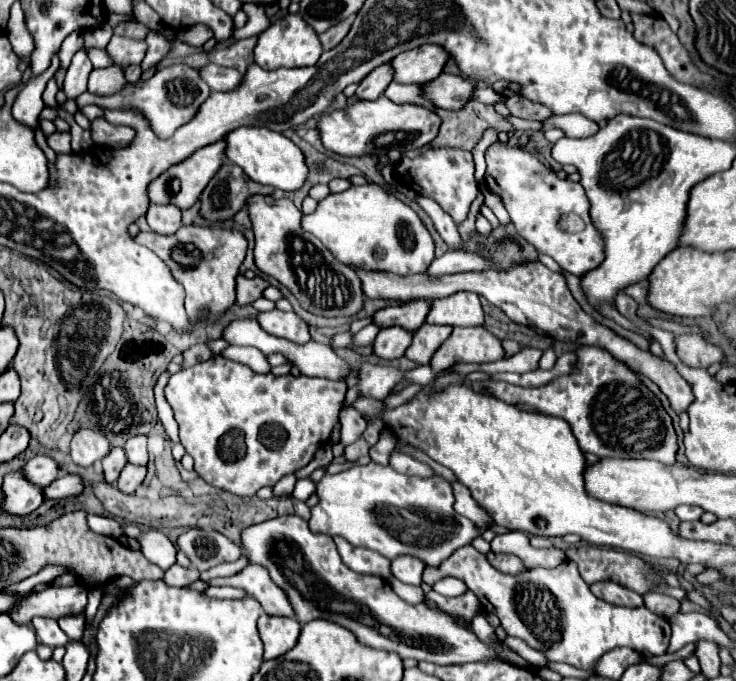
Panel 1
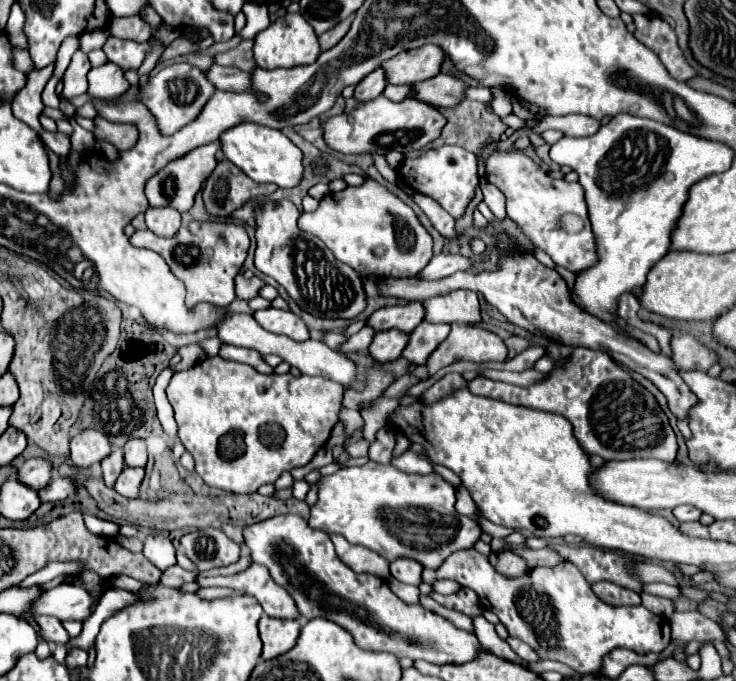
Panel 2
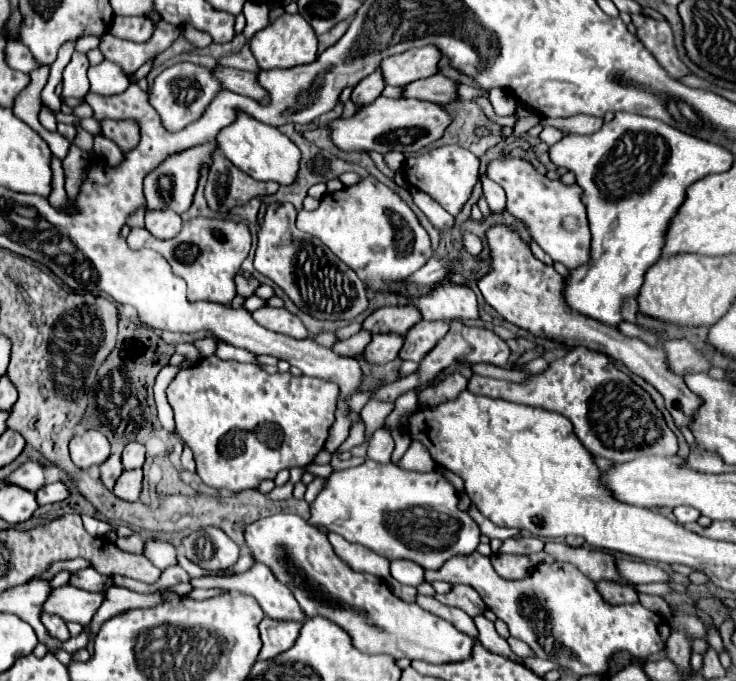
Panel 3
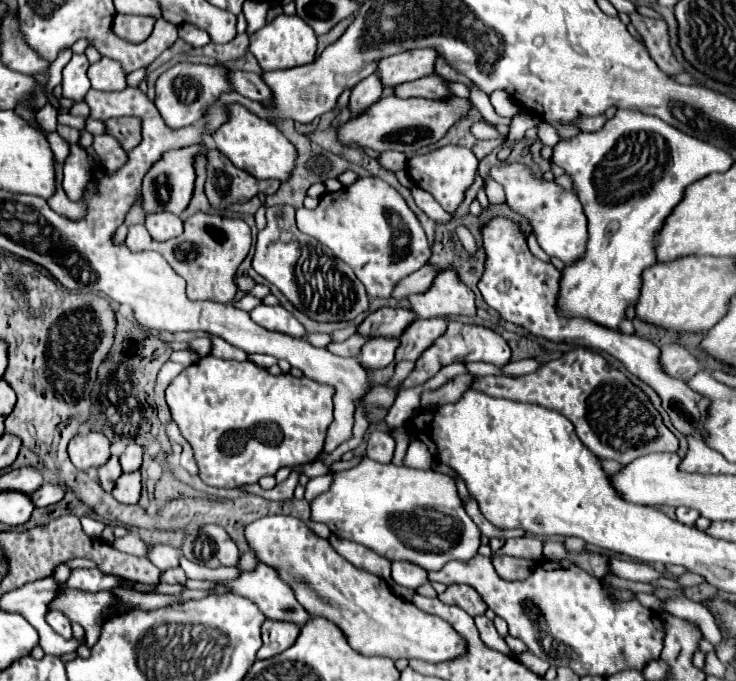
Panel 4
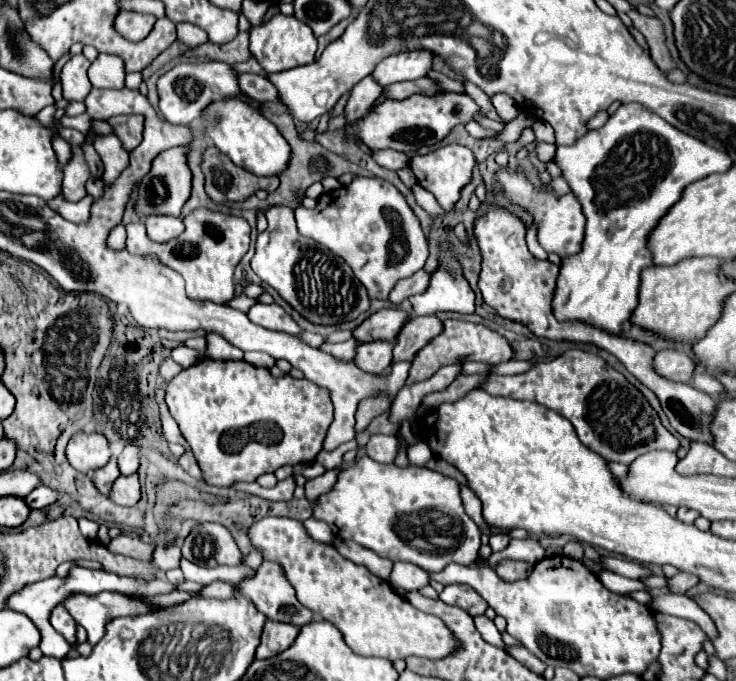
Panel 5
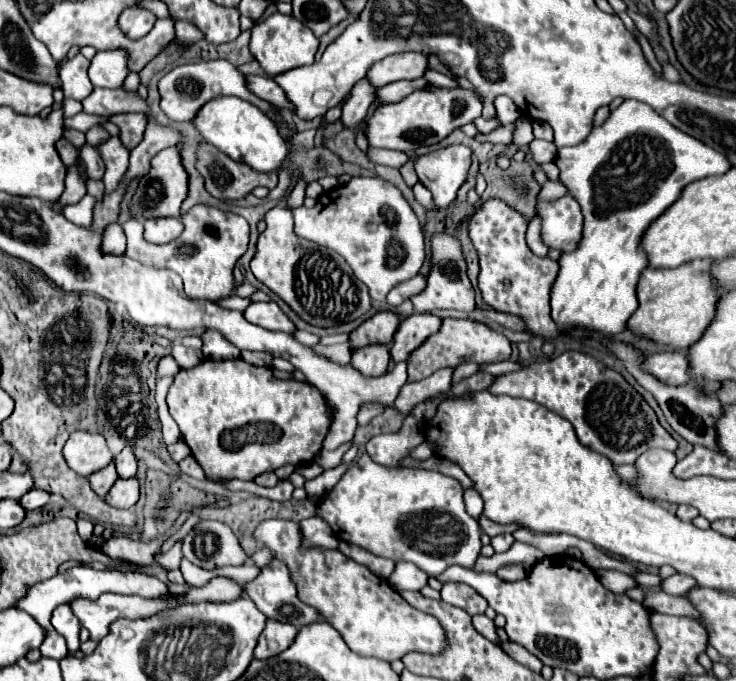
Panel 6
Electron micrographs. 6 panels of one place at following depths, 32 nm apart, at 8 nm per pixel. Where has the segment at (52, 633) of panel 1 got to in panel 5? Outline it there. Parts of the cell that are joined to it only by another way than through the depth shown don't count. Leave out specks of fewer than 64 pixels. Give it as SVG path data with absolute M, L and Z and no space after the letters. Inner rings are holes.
M56 606L52 610L52 616L50 616L50 624L72 644L72 648L78 646L78 640L76 640L76 620L72 618L72 614L64 608L64 606Z

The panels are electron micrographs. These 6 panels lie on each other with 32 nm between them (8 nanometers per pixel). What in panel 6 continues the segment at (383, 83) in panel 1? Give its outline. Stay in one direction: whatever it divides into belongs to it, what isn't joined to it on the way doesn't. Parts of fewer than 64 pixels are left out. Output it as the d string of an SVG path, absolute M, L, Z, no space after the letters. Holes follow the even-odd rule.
M364 78L352 88L350 98L342 106L342 118L340 120L342 120L344 128L356 130L360 126L360 122L364 120L364 116L368 114L368 108L372 102L374 102L374 88Z

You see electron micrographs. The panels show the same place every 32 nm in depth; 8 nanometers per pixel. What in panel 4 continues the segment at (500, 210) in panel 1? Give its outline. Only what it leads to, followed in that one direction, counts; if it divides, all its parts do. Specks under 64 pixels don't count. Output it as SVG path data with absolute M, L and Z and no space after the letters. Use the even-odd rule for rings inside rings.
M492 179L485 180L484 188L489 201L489 205L495 206L506 201L503 187Z

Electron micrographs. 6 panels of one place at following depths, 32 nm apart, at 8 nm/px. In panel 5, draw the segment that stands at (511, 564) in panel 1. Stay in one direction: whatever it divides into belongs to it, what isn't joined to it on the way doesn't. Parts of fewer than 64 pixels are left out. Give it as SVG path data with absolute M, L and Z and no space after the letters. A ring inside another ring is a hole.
M502 562L502 564L498 564L496 574L498 574L502 580L514 582L514 580L524 580L524 578L528 578L530 570L532 570L532 566L526 564L526 562Z

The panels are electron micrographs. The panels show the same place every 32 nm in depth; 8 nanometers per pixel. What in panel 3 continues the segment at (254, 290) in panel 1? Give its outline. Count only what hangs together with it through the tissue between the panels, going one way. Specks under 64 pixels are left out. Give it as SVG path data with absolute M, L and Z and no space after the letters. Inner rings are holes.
M236 276L236 290L242 298L248 298L254 294L254 290L260 286L256 278L246 278L246 276Z

